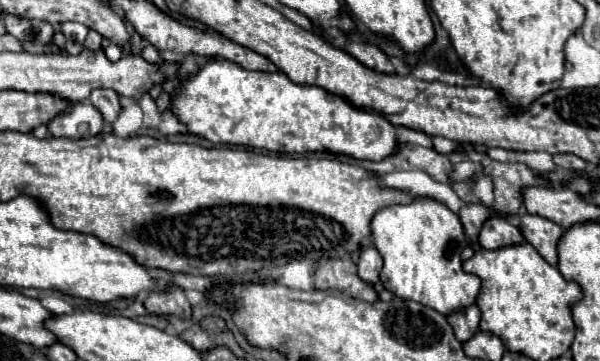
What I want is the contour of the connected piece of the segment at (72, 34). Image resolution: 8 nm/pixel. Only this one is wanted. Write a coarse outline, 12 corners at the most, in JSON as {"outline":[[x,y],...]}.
{"outline":[[63,23],[59,27],[67,39],[83,43],[89,29],[83,23]]}

